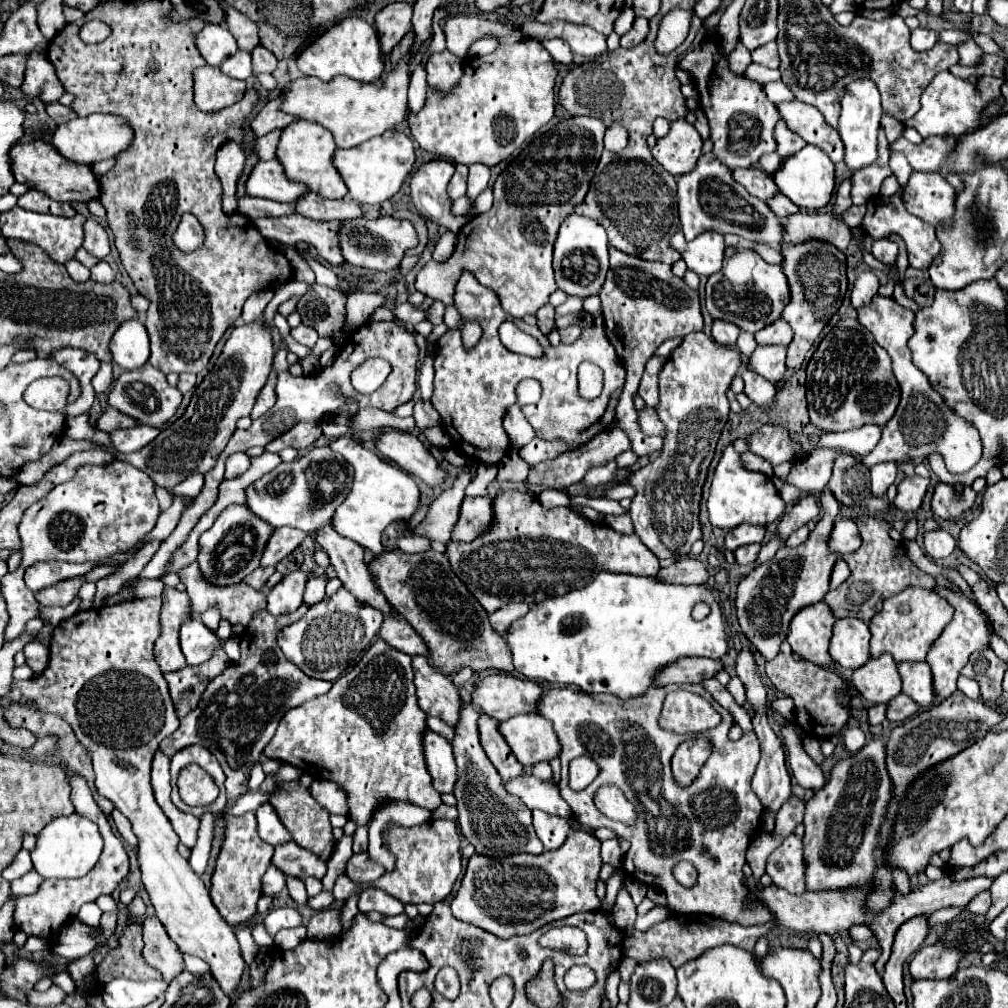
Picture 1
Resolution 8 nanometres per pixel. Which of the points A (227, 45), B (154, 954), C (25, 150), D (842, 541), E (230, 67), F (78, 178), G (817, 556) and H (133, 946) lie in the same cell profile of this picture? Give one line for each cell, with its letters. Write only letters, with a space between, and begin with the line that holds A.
A
B
C F
D
E
G
H

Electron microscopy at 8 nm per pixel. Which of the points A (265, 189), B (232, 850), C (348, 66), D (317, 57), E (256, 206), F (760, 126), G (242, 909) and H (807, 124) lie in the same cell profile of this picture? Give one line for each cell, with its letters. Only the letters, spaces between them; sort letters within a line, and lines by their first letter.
A
B G
C D
E
F
H

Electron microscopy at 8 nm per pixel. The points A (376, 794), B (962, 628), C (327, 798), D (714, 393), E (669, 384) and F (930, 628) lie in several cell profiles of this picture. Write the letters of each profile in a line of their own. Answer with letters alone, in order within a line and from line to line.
A
B
C
D E
F

